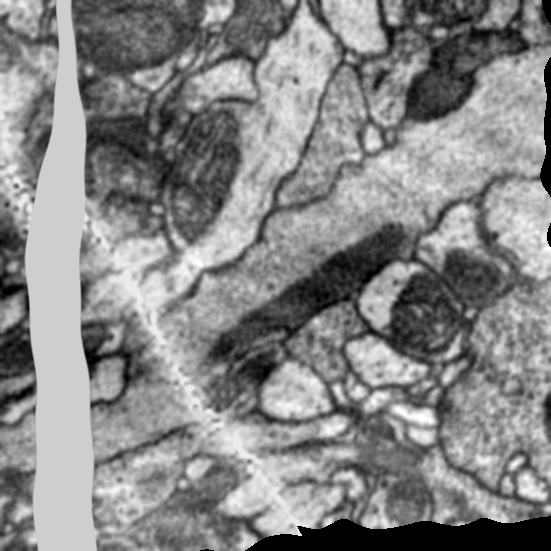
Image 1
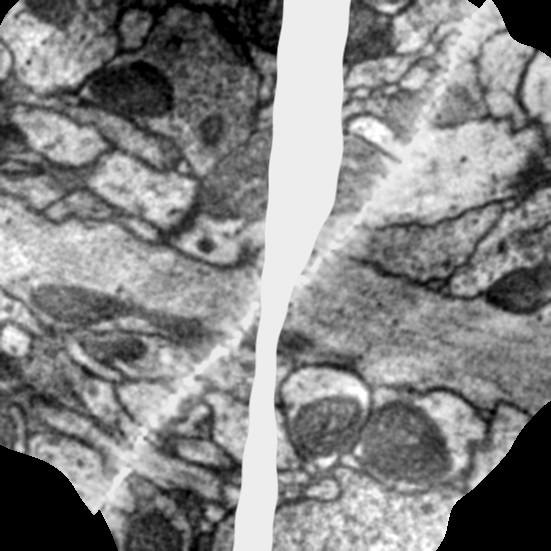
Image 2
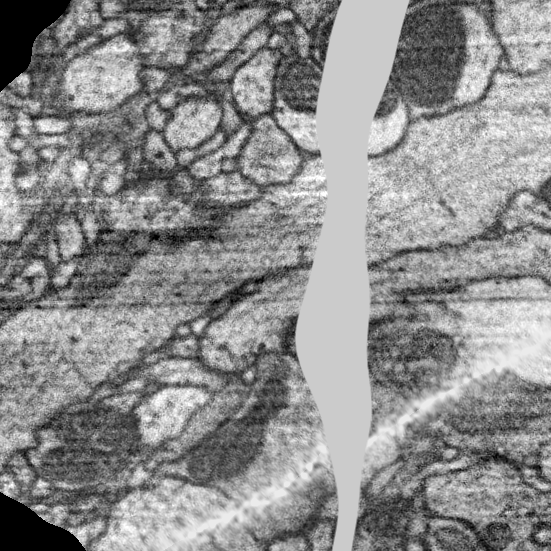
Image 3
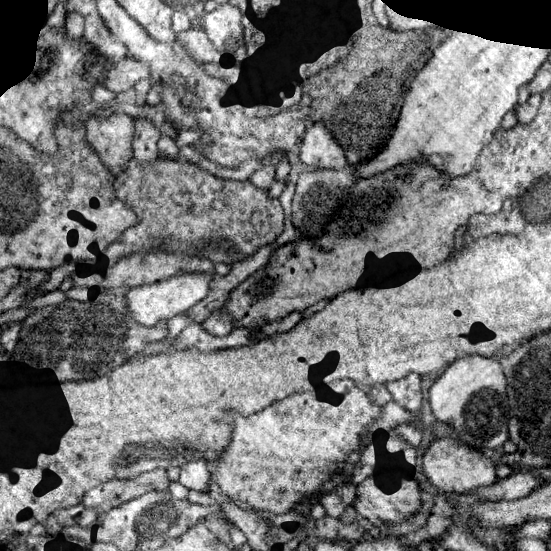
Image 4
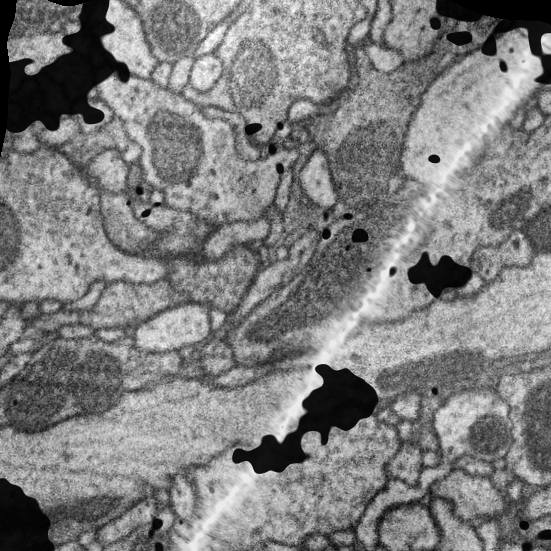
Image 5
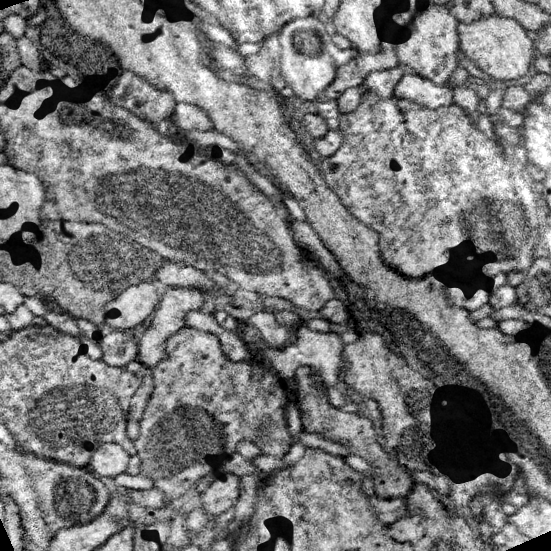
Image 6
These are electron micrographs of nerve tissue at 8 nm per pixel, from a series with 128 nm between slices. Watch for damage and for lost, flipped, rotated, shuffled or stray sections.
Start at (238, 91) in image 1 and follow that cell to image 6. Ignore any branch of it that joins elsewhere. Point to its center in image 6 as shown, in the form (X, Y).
(133, 306)

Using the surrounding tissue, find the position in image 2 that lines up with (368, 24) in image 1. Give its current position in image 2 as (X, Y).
(532, 206)

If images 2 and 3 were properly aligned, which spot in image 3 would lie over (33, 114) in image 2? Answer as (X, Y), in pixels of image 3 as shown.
(121, 445)

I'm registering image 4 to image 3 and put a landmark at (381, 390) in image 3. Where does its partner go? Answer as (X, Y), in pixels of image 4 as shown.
(272, 211)

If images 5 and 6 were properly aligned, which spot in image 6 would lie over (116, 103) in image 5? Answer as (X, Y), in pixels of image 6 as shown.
(170, 519)

